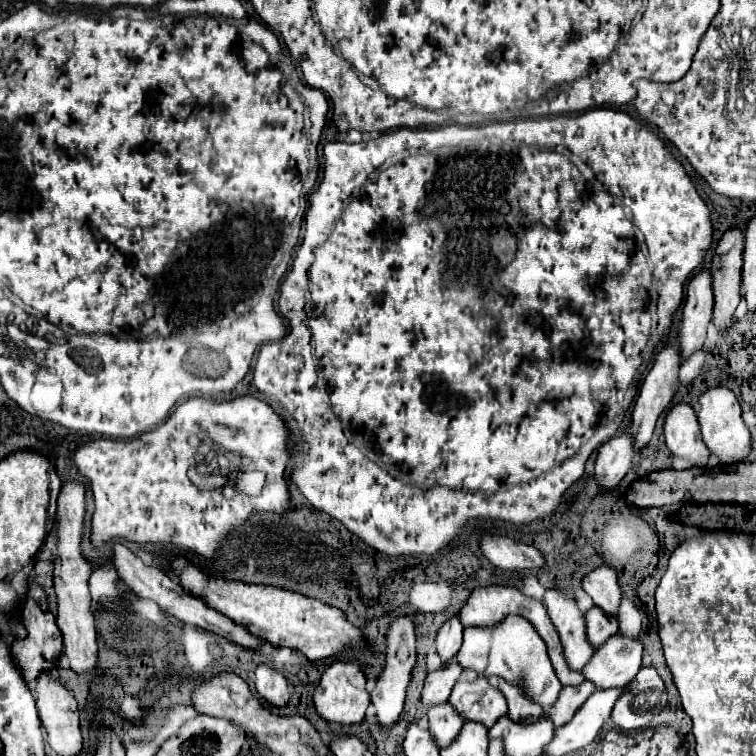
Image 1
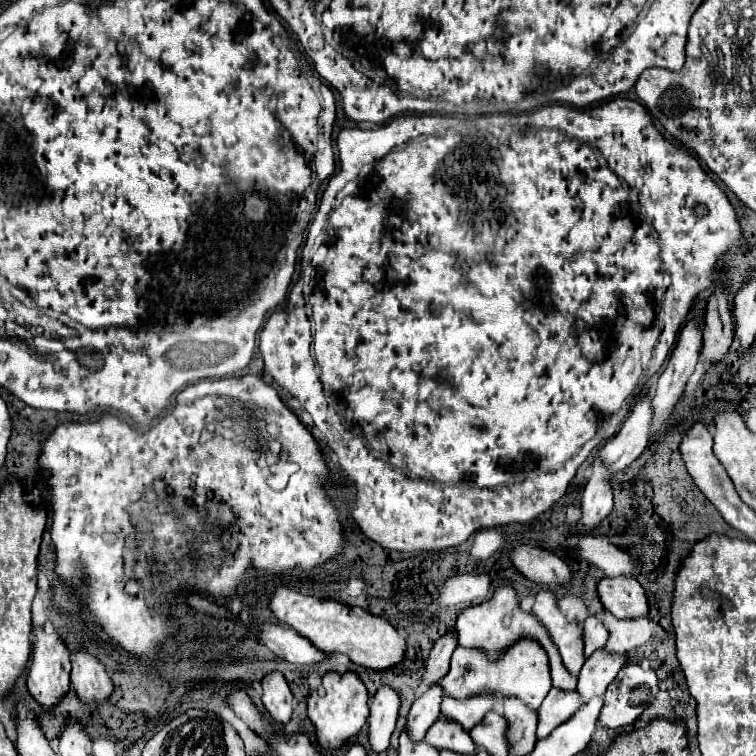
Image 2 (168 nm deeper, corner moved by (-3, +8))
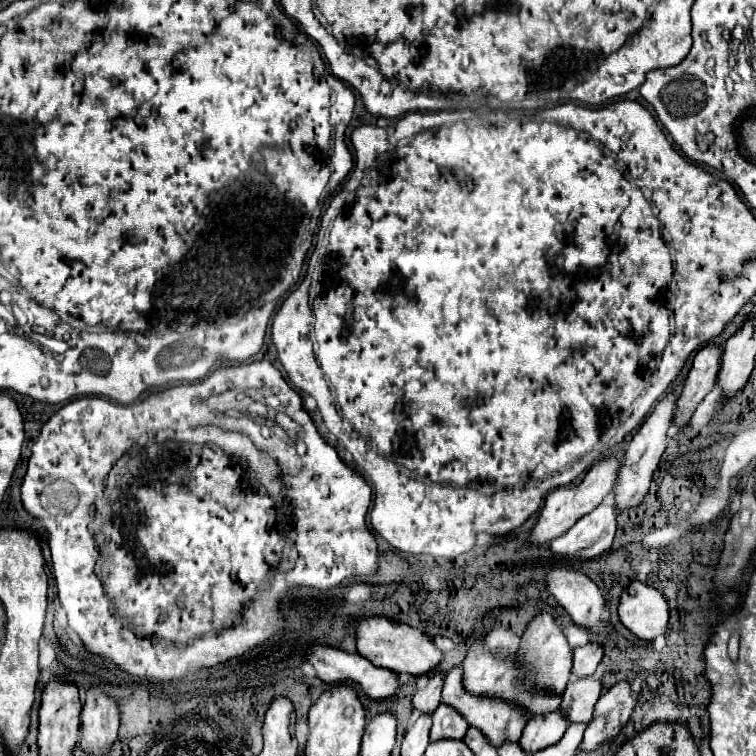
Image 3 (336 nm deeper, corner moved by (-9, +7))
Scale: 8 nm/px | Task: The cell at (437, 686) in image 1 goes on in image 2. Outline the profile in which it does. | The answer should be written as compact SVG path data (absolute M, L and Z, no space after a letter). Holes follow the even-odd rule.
M439 683L425 687L421 695L415 699L409 711L409 719L407 719L407 731L413 741L421 741L427 729L439 719L441 699L443 699L443 687Z

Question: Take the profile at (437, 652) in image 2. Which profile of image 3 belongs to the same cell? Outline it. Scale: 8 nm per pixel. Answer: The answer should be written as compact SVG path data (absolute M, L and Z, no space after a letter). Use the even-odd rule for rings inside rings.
M435 674L433 678L429 678L429 684L413 696L413 710L421 714L431 714L441 702L441 688L443 688L443 674Z

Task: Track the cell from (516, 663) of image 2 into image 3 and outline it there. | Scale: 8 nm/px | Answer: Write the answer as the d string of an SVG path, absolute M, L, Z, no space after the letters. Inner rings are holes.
M461 666L459 668L453 668L451 672L447 672L447 678L443 680L443 692L441 692L441 702L455 708L465 720L469 726L473 728L479 728L481 734L489 740L489 744L493 748L499 748L501 744L505 742L517 742L521 738L521 732L529 720L529 714L519 708L519 706L513 706L513 704L507 704L507 702L501 702L501 700L493 700L493 698L477 698L477 696L471 696L463 690L463 684L461 684Z

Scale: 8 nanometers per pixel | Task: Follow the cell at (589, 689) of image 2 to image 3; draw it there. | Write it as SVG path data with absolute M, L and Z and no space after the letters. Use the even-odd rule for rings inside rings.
M597 678L573 680L567 684L561 698L561 712L567 714L571 722L587 724L593 718L595 704L603 694L603 684Z

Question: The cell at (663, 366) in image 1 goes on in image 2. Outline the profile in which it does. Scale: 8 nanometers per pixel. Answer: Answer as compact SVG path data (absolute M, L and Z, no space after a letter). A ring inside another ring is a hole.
M651 393L637 399L621 431L597 451L597 457L603 459L603 463L613 473L625 469L631 461L635 461L649 447L651 421L653 421L651 399L653 399Z

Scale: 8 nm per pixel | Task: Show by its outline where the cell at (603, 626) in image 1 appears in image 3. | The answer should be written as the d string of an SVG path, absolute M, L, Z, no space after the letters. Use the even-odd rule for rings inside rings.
M589 642L581 648L575 648L573 650L573 676L577 678L589 678L595 674L599 662L603 658L603 648L595 642Z

